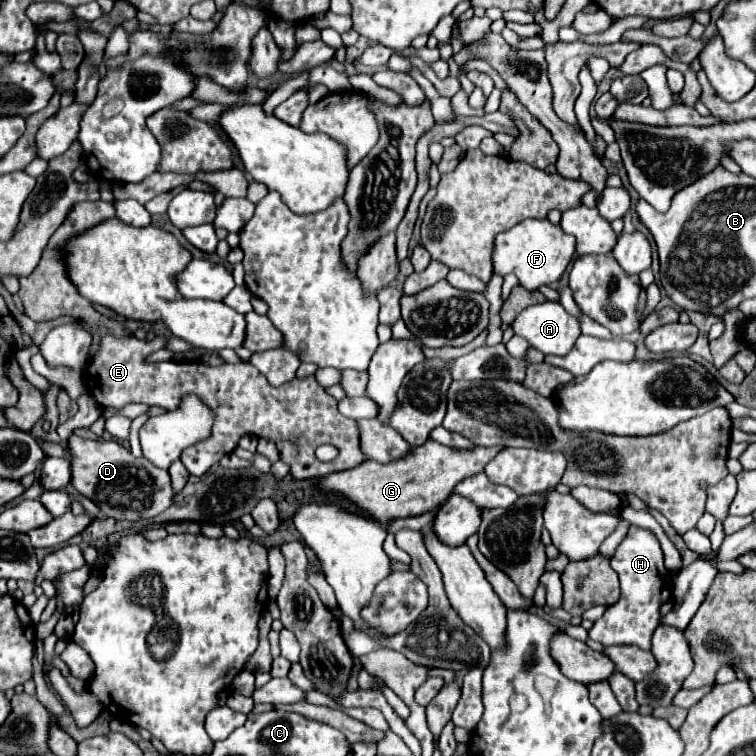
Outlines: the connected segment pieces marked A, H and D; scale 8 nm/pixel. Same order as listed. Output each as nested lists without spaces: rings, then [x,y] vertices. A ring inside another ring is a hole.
[[[552,301],[526,307],[512,327],[516,335],[524,337],[544,355],[566,355],[580,335],[576,317]]]
[[[630,525],[628,535],[618,545],[616,553],[610,559],[612,569],[620,577],[620,599],[606,609],[606,613],[590,629],[590,639],[602,645],[636,645],[644,651],[650,649],[650,639],[654,629],[660,625],[660,605],[670,599],[672,573],[666,571],[662,563],[662,549],[656,535],[650,529]]]
[[[72,435],[68,447],[72,453],[72,483],[84,497],[100,507],[102,515],[116,521],[142,521],[160,515],[174,503],[176,493],[168,471],[152,465],[144,457],[136,459],[122,443],[90,441]]]

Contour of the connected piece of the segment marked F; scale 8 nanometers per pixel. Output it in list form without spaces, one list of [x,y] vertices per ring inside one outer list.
[[[526,219],[522,221],[520,225],[500,233],[494,241],[494,253],[492,253],[492,259],[494,259],[494,273],[498,275],[508,275],[508,273],[514,273],[518,279],[520,279],[520,285],[524,285],[526,289],[538,289],[540,285],[548,285],[552,281],[558,281],[560,275],[566,271],[568,263],[572,261],[576,253],[576,237],[564,233],[558,225],[552,225],[548,219]]]

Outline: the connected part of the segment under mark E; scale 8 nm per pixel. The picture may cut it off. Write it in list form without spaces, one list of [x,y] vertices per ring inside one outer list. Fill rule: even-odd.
[[[102,333],[100,351],[84,371],[86,385],[102,407],[146,403],[162,409],[176,409],[184,393],[198,393],[204,397],[204,403],[208,403],[216,413],[216,423],[210,439],[184,449],[180,455],[180,461],[190,475],[204,475],[224,455],[230,455],[244,435],[256,435],[272,441],[278,447],[280,461],[290,467],[290,475],[296,481],[346,471],[366,461],[364,453],[360,453],[358,423],[338,411],[338,401],[326,393],[314,375],[304,379],[296,377],[280,387],[274,387],[254,365],[248,365],[248,361],[212,367],[202,361],[148,363],[148,355],[150,353],[144,351],[144,339],[116,339]],[[324,443],[332,443],[340,449],[340,455],[330,463],[320,463],[314,457],[314,449]]]

